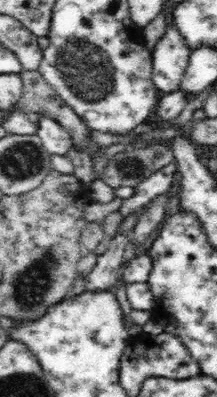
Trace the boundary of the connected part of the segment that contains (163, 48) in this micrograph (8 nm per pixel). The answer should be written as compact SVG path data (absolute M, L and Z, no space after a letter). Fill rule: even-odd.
M170 24L151 53L152 80L156 89L163 94L179 89L182 77L188 69L191 51L177 27Z

